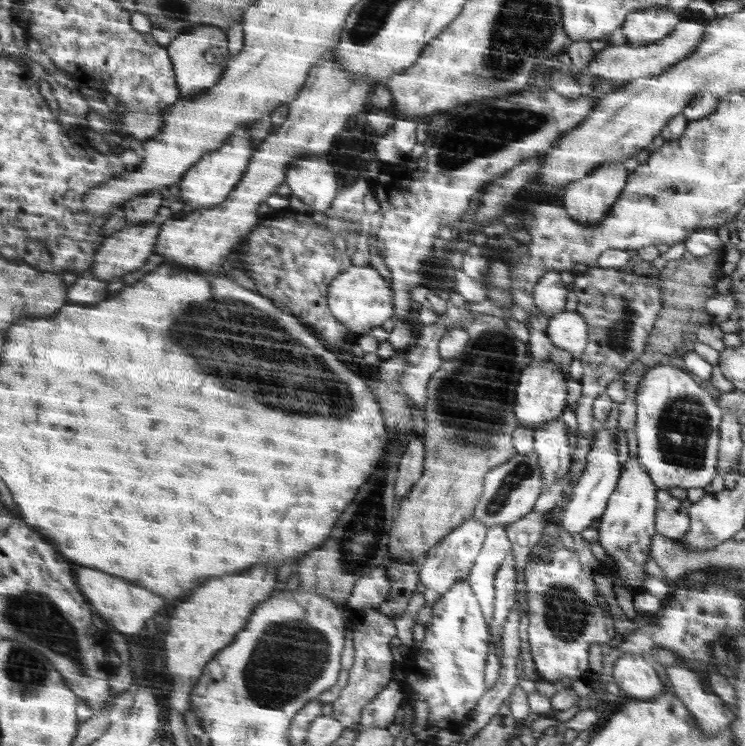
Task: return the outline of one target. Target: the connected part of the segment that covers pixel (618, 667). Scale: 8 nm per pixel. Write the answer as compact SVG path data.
M624 654L613 664L613 682L635 700L652 700L662 695L662 682L654 665L638 654Z

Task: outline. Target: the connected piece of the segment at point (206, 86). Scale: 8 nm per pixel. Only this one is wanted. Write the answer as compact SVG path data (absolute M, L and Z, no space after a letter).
M200 26L194 30L185 30L168 45L173 69L176 71L177 84L180 86L180 99L189 100L213 88L227 67L230 67L230 39L212 26Z

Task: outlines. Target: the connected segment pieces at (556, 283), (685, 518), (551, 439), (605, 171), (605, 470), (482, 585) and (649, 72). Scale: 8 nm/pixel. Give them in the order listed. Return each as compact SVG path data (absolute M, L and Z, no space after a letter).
M557 270L545 272L533 290L533 301L537 310L550 317L562 312L565 310L569 290L570 287L562 283L560 272Z
M668 491L657 494L657 531L670 539L679 539L689 529L690 519L682 500L670 495Z
M556 419L535 429L533 451L542 468L544 490L548 490L572 469L573 452L568 441L568 426L564 420Z
M605 162L586 178L575 180L565 186L562 202L565 202L565 209L568 210L570 219L582 226L594 226L602 221L617 202L617 198L621 196L628 180L629 174L624 162Z
M620 427L615 429L599 430L595 433L590 453L587 456L587 465L573 490L570 502L563 508L564 516L562 528L568 534L582 532L582 530L592 526L593 522L602 516L606 505L609 504L610 497L617 487L621 477L621 466L618 461L618 437Z
M507 525L493 526L487 530L485 542L468 576L474 596L478 599L483 617L490 622L494 612L495 574L511 552L506 536Z
M686 18L676 26L668 37L661 41L647 42L642 45L624 43L602 47L595 53L592 62L586 66L586 70L590 75L598 77L599 80L608 80L612 86L618 87L622 87L627 82L636 81L638 78L663 74L696 50L697 46L701 44L706 28L708 28L708 21L700 23L695 19Z

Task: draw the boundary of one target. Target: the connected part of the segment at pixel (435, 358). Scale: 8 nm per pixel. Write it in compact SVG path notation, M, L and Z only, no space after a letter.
M442 321L423 325L420 337L416 338L414 344L403 353L407 360L407 368L399 381L405 393L414 399L414 404L422 412L427 399L428 381L442 363L438 343L450 327L452 326Z

